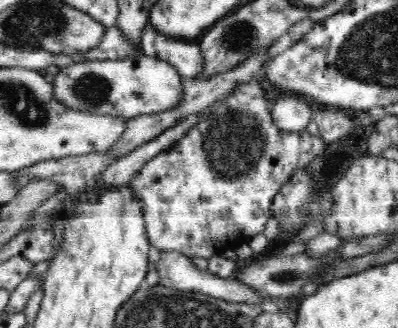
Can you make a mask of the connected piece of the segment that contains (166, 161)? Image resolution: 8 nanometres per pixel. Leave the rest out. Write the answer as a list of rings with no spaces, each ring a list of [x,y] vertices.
[[[253,80],[250,83],[240,83],[234,93],[230,93],[230,95],[218,99],[218,101],[208,109],[211,111],[211,116],[208,117],[206,121],[199,124],[199,127],[188,133],[187,136],[184,136],[178,145],[170,152],[163,153],[162,156],[155,157],[154,160],[148,161],[131,181],[132,195],[141,204],[141,211],[144,214],[145,220],[145,229],[147,230],[147,237],[153,252],[176,251],[183,253],[189,258],[200,257],[203,263],[212,256],[221,255],[226,249],[234,250],[238,245],[247,243],[246,239],[248,239],[250,235],[263,233],[268,219],[271,216],[271,205],[274,203],[274,199],[280,192],[280,189],[292,179],[292,175],[294,175],[296,171],[308,168],[308,165],[314,161],[314,157],[318,157],[318,155],[324,153],[324,149],[326,149],[326,141],[322,139],[322,136],[317,137],[310,135],[306,130],[294,131],[294,133],[292,131],[288,131],[288,133],[284,131],[280,132],[279,128],[272,121],[271,104],[268,103],[264,89],[260,88],[257,80]]]

